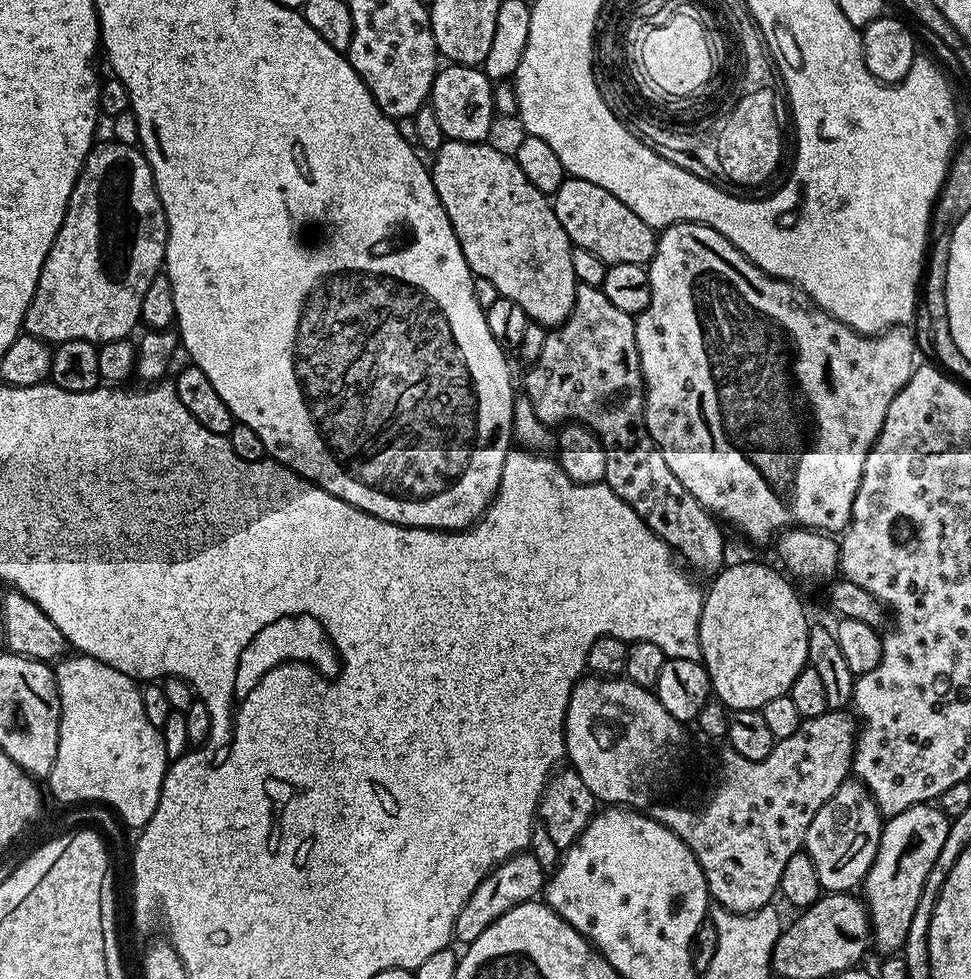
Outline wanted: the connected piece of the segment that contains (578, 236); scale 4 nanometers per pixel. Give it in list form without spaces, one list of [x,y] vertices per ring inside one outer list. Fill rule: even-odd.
[[[565,178],[554,194],[554,207],[558,222],[562,222],[562,230],[566,230],[573,245],[590,250],[607,265],[622,262],[647,265],[656,253],[657,233],[653,228],[642,222],[630,206],[618,202],[610,190],[602,190],[594,182]]]

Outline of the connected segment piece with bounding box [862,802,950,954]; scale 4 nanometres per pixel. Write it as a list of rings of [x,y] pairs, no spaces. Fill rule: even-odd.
[[[935,803],[915,804],[898,814],[887,817],[883,821],[880,830],[880,841],[878,842],[878,854],[870,866],[870,870],[865,874],[862,881],[862,899],[867,907],[870,917],[870,930],[874,935],[874,944],[880,948],[885,948],[885,953],[896,954],[904,947],[907,940],[907,932],[910,930],[915,908],[919,899],[922,898],[924,883],[942,850],[942,842],[946,842],[948,825],[950,823],[949,813],[944,813],[942,809],[935,808]]]

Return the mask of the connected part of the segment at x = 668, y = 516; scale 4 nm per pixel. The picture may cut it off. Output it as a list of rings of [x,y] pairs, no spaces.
[[[579,285],[572,313],[563,324],[548,332],[542,354],[538,354],[538,358],[531,361],[529,368],[532,369],[524,376],[522,392],[528,396],[534,414],[541,422],[549,426],[575,422],[583,424],[588,431],[593,432],[604,447],[604,480],[610,490],[614,490],[614,494],[618,494],[622,502],[630,505],[638,518],[642,518],[642,522],[646,522],[646,526],[650,526],[650,530],[658,534],[658,538],[662,538],[673,553],[679,554],[682,560],[684,555],[683,563],[689,569],[697,568],[700,572],[708,572],[707,574],[719,572],[725,560],[724,536],[720,533],[721,525],[717,517],[711,515],[707,508],[703,508],[688,493],[686,486],[682,486],[682,482],[674,478],[674,470],[666,466],[666,458],[662,458],[662,454],[656,449],[656,443],[650,438],[644,424],[644,375],[640,369],[636,321],[633,316],[612,305],[610,298],[606,298],[606,294],[599,287]]]

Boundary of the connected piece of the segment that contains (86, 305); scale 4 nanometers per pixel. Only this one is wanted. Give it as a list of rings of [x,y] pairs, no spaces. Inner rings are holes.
[[[107,143],[102,145],[101,148],[100,145],[93,147],[86,158],[84,168],[80,171],[78,182],[70,194],[70,202],[68,203],[62,226],[58,230],[58,234],[44,259],[44,265],[38,278],[38,286],[34,290],[34,298],[24,315],[23,331],[27,335],[37,336],[39,340],[46,340],[53,346],[62,342],[70,342],[71,340],[89,340],[90,343],[99,346],[111,340],[125,339],[129,335],[128,331],[140,324],[142,297],[146,295],[150,282],[154,282],[154,278],[161,275],[164,268],[164,255],[168,245],[168,223],[166,222],[164,207],[156,193],[154,174],[150,170],[148,159],[144,157],[143,151],[139,147],[131,144]]]

